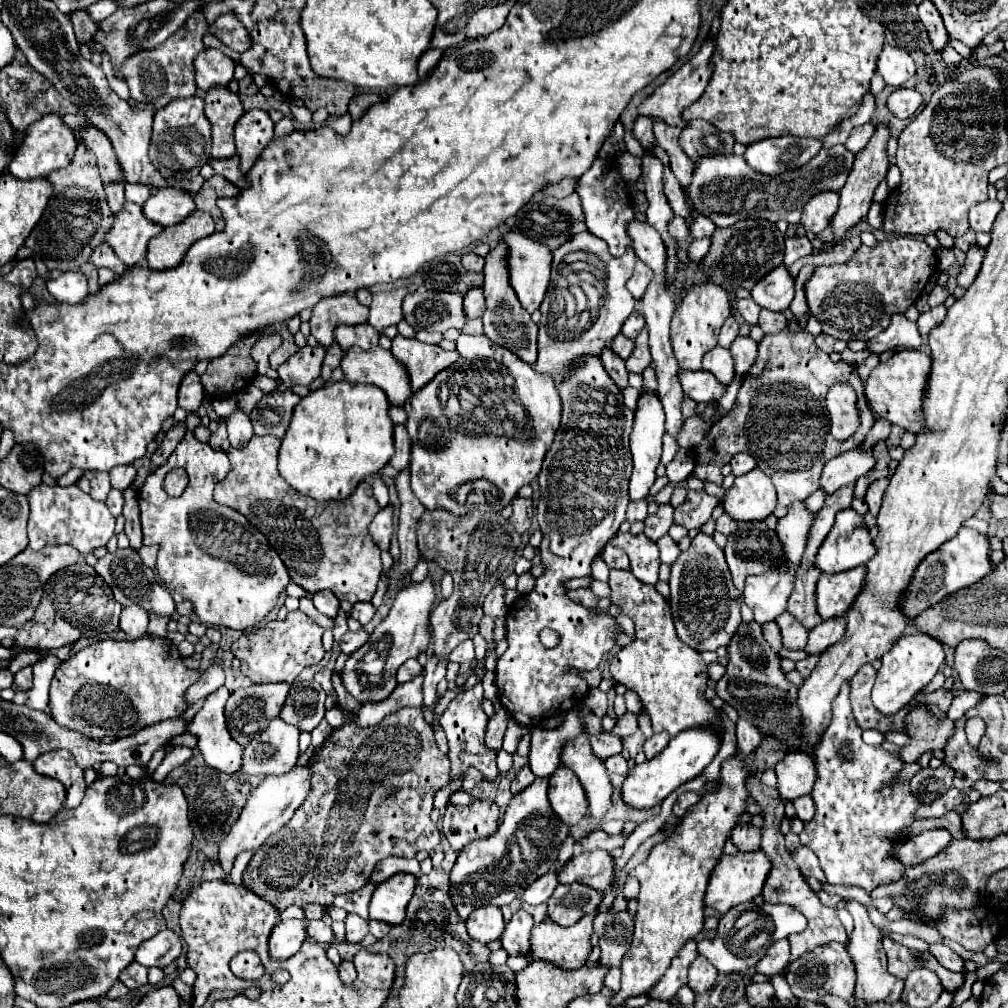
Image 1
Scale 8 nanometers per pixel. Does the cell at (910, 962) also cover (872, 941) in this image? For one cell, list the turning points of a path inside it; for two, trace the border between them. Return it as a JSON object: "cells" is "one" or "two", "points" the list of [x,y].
{"cells":"two","points":[[883,938],[884,951],[886,952],[887,957],[887,968],[890,972],[890,975],[893,975],[898,979],[905,980]]}

